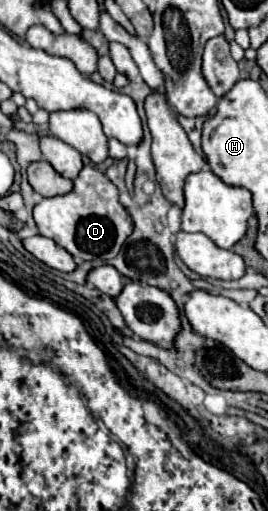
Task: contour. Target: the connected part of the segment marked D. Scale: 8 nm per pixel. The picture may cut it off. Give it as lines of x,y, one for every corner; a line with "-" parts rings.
91,165
83,167
81,173
73,179
73,189
69,193
41,199
33,207
33,217
39,235
49,237
61,245
67,253
73,255
75,263
91,259
113,259
133,231
133,219
119,203
117,187

